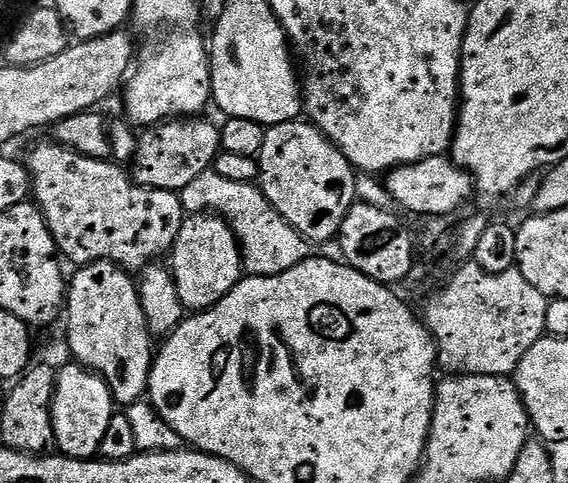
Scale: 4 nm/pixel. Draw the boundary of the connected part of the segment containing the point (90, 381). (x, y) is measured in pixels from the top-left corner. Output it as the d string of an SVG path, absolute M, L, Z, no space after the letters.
M77 363L69 364L58 369L58 382L54 388L54 439L65 456L94 459L98 457L98 448L108 432L108 423L112 423L114 418L116 402L108 383L100 374Z

